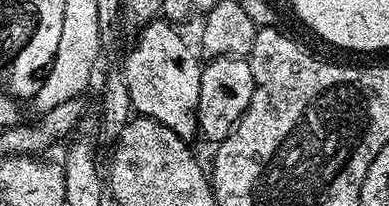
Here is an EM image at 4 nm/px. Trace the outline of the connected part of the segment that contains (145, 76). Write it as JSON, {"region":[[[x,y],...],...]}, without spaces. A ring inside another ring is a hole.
{"region":[[[152,21],[142,28],[139,40],[123,59],[121,76],[127,83],[132,108],[142,118],[156,119],[182,139],[194,140],[199,131],[199,93],[203,67],[191,47],[166,21]]]}

